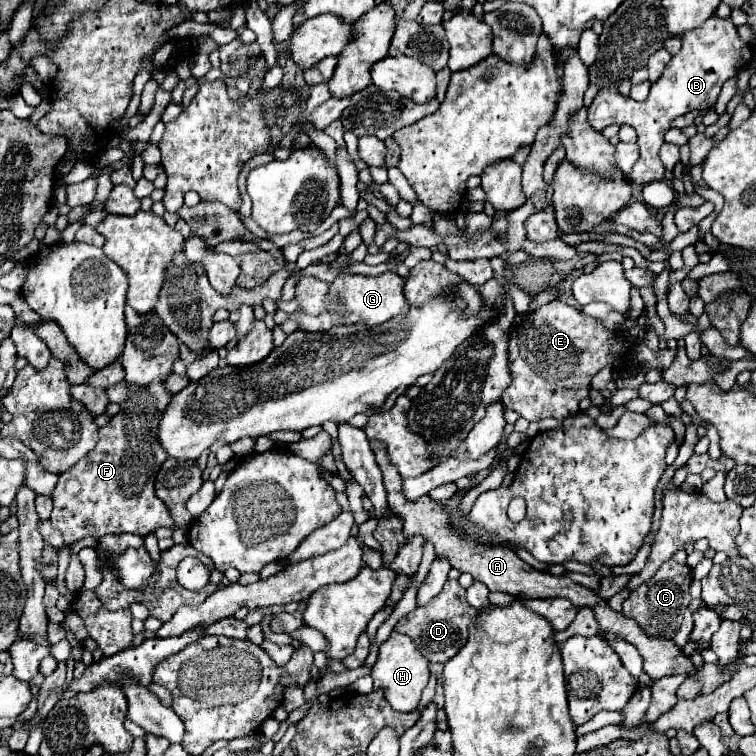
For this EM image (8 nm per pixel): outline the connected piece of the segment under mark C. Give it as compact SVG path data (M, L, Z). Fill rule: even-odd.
M674 559L662 563L662 567L656 571L652 579L644 581L628 595L628 599L624 601L624 615L628 619L634 619L646 635L672 639L672 635L680 629L684 611L690 603L688 595L690 581L692 581L692 571L686 565L680 565Z

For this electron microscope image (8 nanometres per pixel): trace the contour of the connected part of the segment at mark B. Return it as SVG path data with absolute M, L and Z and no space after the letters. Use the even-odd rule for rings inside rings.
M712 15L702 27L682 35L680 53L672 57L672 61L664 69L662 79L652 83L646 101L638 103L630 97L620 95L618 89L602 89L588 107L588 121L598 131L602 131L612 123L632 125L638 133L638 147L640 147L640 159L634 163L630 171L632 183L646 185L652 181L662 181L666 169L660 163L658 151L664 143L664 133L672 127L672 121L690 111L710 109L716 103L724 81L736 77L740 69L750 63L750 59L752 59L752 47L738 37L732 21Z

